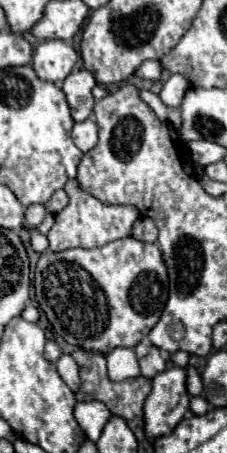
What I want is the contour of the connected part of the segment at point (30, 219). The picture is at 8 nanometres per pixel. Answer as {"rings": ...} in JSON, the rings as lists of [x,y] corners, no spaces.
{"rings":[[[34,203],[34,205],[28,205],[26,207],[26,213],[24,213],[24,219],[26,219],[26,223],[30,225],[30,227],[36,227],[36,225],[40,225],[42,223],[42,219],[46,217],[46,207],[44,205],[40,205],[40,203]]]}

